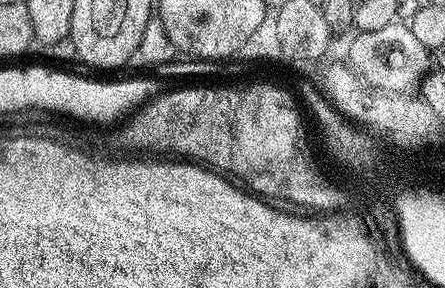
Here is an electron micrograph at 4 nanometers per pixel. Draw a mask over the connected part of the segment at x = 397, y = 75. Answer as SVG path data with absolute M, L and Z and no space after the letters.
M399 21L392 22L386 28L359 31L356 39L348 46L347 65L352 68L365 84L373 91L388 94L408 94L421 85L422 79L429 73L427 50L414 36L411 25L400 26Z

